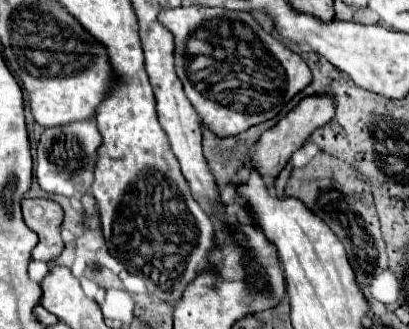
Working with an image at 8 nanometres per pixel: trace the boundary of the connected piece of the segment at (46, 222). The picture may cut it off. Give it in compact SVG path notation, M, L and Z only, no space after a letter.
M25 198L23 202L23 220L39 236L39 242L33 250L35 260L53 260L63 246L61 240L61 222L63 210L57 202L47 198Z

